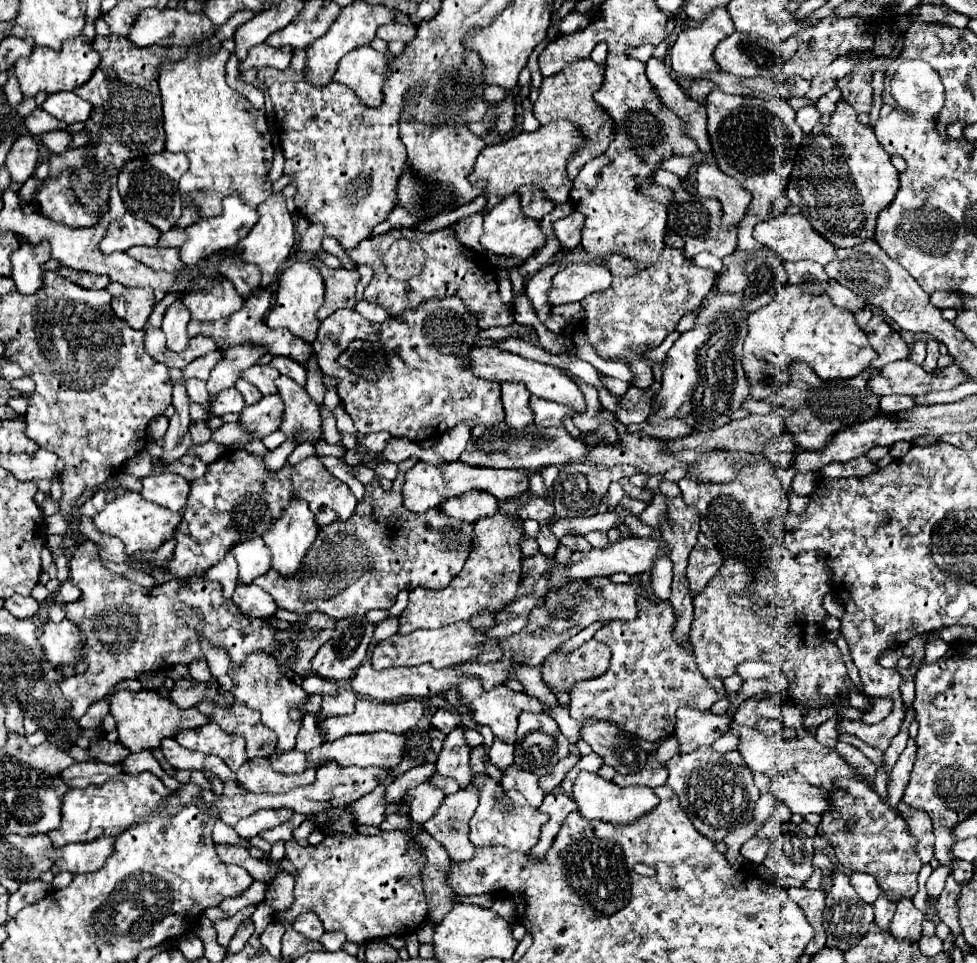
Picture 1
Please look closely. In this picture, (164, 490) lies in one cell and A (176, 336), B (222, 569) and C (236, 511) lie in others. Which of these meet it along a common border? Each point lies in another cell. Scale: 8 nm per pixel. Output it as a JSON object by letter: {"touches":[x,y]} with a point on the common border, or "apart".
{"A":"apart","B":"apart","C":{"touches":[187,496]}}

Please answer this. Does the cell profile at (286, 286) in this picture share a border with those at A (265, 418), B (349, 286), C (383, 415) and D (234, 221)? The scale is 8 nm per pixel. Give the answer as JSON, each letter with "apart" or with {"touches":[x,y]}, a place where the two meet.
{"A":"apart","B":{"touches":[324,291]},"C":{"touches":[317,332]},"D":"apart"}

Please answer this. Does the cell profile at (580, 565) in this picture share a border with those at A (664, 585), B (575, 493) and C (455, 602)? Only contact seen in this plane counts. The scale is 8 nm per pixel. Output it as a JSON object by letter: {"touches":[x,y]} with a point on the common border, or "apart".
{"A":{"touches":[653,563]},"B":"apart","C":{"touches":[519,579]}}

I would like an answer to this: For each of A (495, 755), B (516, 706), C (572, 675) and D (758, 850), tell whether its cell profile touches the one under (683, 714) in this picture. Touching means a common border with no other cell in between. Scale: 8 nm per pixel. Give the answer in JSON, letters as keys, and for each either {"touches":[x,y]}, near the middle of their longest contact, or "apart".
{"A":"apart","B":"apart","C":"apart","D":"apart"}

